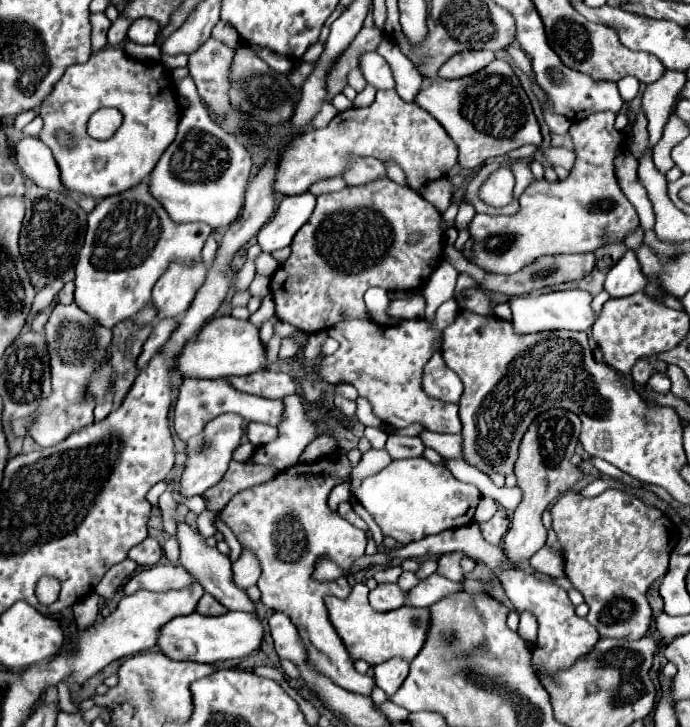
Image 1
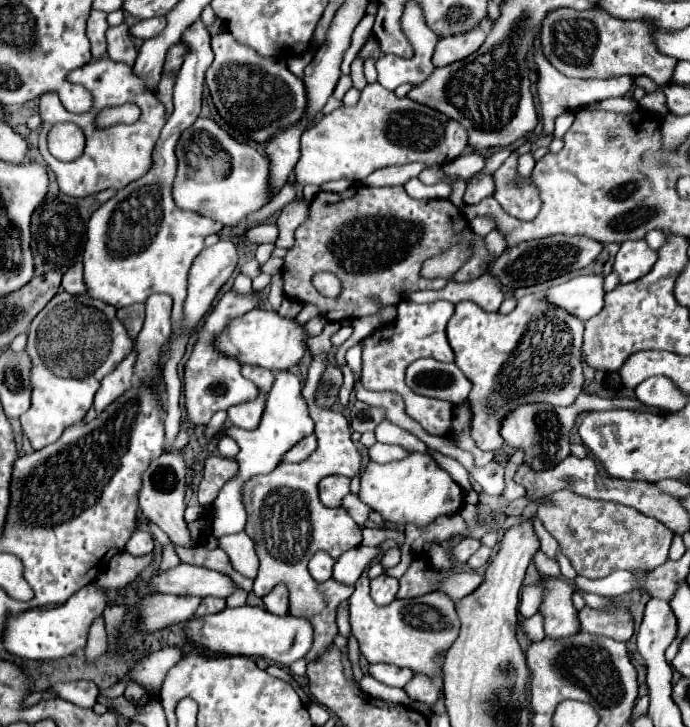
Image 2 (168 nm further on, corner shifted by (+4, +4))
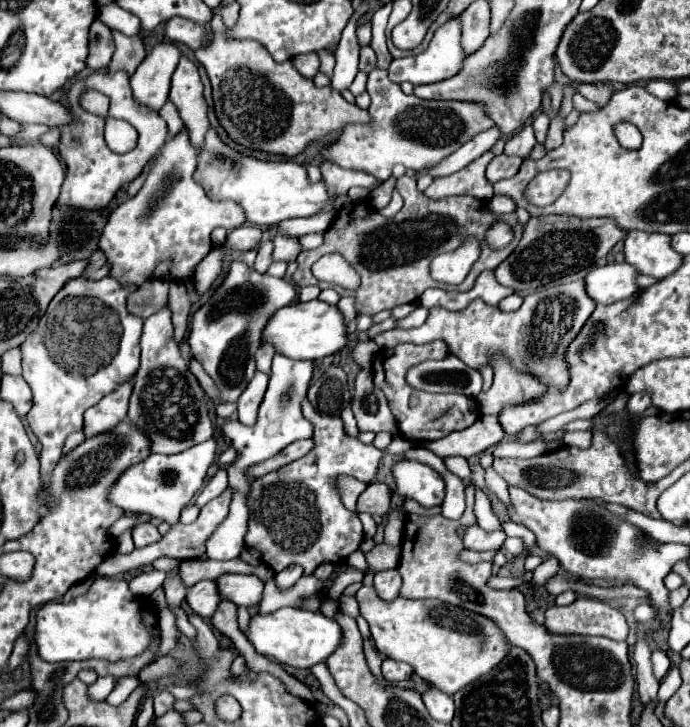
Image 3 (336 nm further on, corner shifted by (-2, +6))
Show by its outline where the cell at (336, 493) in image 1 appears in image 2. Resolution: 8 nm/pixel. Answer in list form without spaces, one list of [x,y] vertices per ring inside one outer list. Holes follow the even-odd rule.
[[[326,476],[320,480],[320,500],[326,506],[340,506],[342,498],[350,492],[350,478],[346,476]]]

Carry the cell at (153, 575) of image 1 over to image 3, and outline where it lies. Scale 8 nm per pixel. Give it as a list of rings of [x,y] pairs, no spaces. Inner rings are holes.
[[[222,574],[216,578],[218,592],[222,598],[232,600],[238,606],[256,606],[260,604],[264,584],[256,576],[244,574]]]

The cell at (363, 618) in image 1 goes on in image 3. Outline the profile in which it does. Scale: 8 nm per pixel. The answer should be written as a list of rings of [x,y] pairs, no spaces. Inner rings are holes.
[[[362,586],[356,594],[360,614],[370,626],[376,650],[384,658],[410,664],[422,680],[450,696],[490,672],[508,652],[504,632],[480,614],[450,606],[442,600],[406,600],[398,596],[386,602],[376,594],[374,586]]]

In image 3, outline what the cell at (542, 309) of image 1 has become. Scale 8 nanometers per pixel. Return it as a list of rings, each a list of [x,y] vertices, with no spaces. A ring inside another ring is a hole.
[[[606,264],[586,274],[586,294],[596,304],[614,304],[624,298],[632,298],[640,288],[636,284],[636,268],[630,264]]]

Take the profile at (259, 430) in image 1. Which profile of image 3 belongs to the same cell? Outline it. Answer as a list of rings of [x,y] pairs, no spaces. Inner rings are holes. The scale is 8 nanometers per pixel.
[[[256,372],[252,382],[248,384],[248,388],[238,398],[238,420],[242,424],[252,426],[256,422],[258,408],[260,408],[260,402],[264,398],[266,386],[268,386],[268,376],[262,374],[262,372]]]

